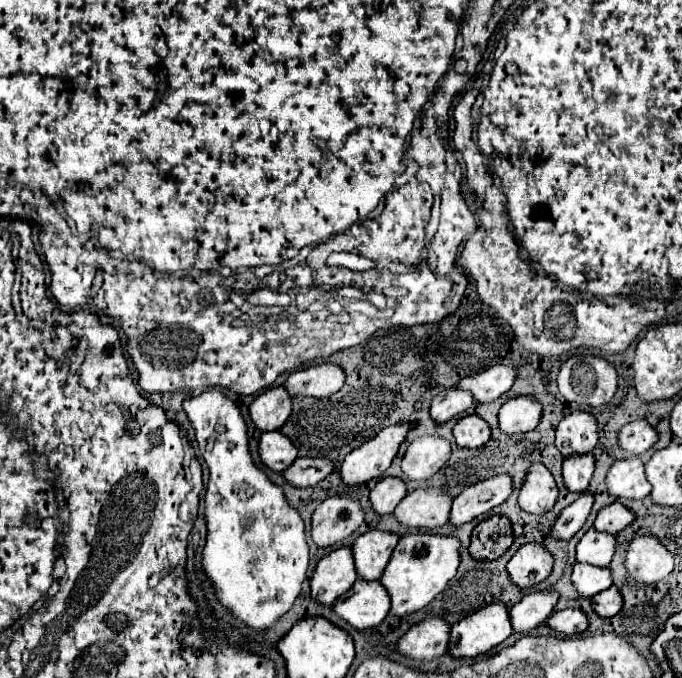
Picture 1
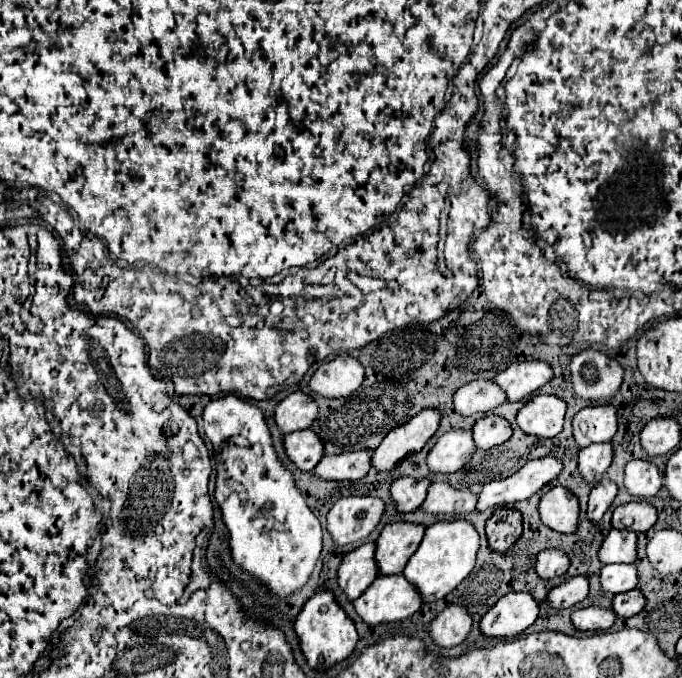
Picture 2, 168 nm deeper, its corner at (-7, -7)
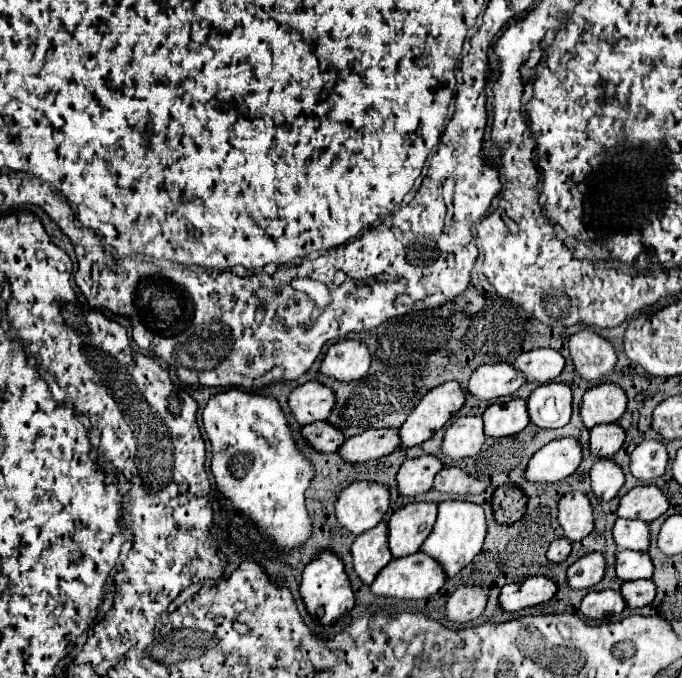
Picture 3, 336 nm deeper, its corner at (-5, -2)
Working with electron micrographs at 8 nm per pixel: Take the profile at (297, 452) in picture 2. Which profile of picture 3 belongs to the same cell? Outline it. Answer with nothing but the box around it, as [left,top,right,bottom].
[302,422,344,452]

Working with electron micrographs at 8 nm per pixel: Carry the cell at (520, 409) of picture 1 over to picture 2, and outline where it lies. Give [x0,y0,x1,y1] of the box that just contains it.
[516,395,566,437]

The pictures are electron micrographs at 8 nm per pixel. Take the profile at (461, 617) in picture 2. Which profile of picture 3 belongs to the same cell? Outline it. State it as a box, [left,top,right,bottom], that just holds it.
[444,586,486,624]

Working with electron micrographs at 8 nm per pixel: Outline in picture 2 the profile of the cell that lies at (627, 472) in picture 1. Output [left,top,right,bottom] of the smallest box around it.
[624,459,662,501]

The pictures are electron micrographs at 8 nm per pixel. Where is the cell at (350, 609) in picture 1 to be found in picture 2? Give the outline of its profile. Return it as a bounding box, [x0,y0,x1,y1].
[354,575,422,625]

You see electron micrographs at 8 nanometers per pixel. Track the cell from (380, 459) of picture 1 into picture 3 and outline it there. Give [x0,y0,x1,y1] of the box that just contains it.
[400,382,464,448]

